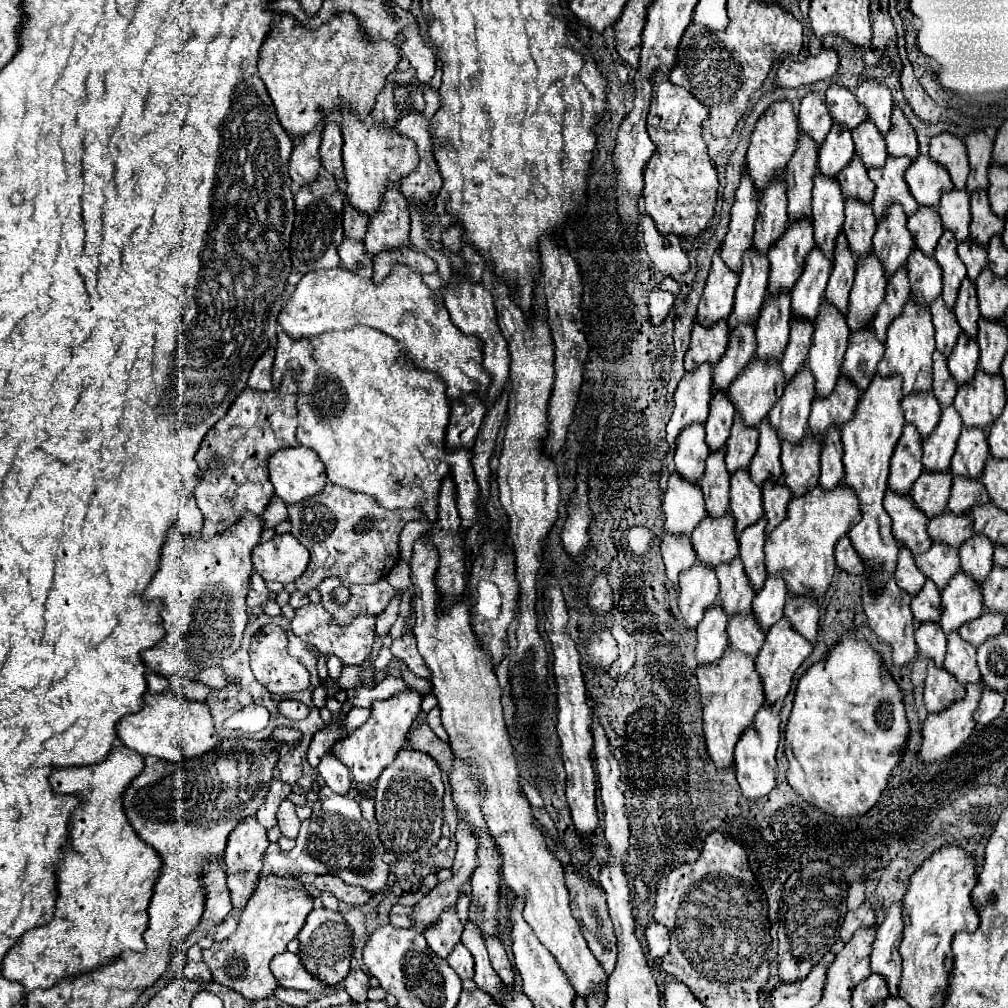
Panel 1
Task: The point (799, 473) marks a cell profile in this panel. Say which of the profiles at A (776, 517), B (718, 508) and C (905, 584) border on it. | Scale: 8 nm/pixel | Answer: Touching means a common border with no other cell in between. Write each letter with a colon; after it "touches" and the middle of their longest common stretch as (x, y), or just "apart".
A: touches (786, 489)
B: apart
C: apart

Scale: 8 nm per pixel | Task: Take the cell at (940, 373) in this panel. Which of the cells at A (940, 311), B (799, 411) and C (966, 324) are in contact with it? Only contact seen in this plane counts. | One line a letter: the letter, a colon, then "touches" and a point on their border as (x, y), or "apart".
A: touches (941, 353)
B: apart
C: apart

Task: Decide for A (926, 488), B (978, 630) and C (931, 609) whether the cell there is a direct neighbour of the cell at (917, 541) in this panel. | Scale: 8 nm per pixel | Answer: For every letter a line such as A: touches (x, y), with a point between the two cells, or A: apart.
A: touches (917, 508)
B: apart
C: apart

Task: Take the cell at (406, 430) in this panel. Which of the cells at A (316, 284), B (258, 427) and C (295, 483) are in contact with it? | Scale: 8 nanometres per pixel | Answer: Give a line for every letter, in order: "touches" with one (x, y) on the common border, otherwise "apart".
A: touches (348, 328)
B: touches (296, 400)
C: touches (318, 457)

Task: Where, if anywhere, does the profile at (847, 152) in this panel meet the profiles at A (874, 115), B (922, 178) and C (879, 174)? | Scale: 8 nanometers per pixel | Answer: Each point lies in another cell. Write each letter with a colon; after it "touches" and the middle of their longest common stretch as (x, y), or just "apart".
A: apart
B: apart
C: apart

